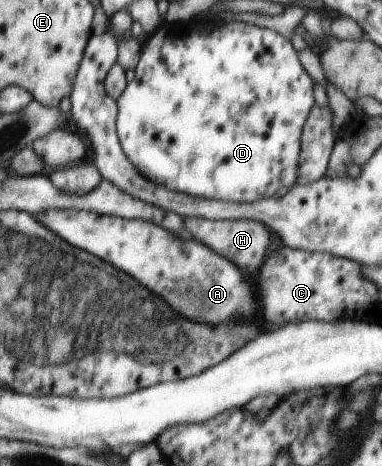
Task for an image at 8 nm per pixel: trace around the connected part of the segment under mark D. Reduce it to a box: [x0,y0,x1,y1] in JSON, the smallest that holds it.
[116,18,314,204]

